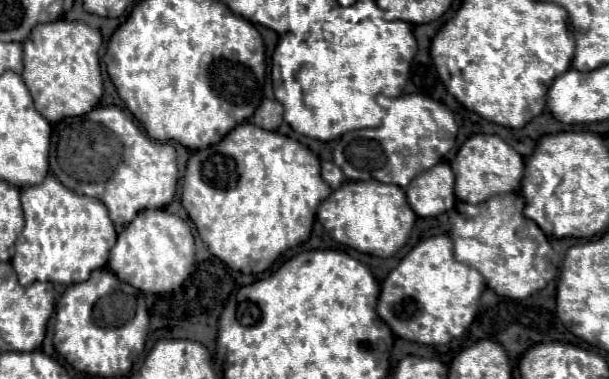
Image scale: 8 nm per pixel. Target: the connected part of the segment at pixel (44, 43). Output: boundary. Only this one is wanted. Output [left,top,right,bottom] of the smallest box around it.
[23,19,103,124]

